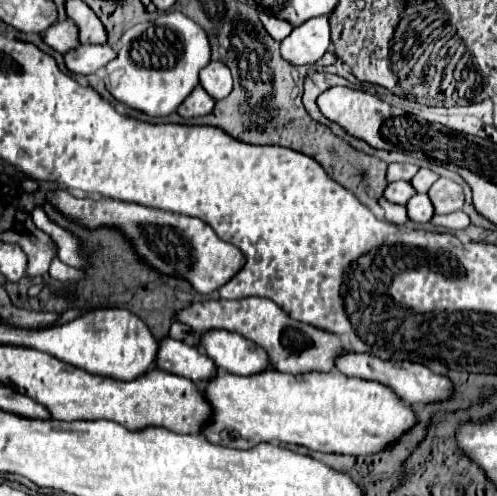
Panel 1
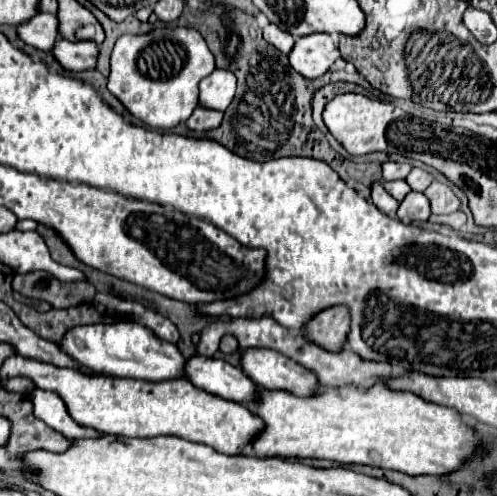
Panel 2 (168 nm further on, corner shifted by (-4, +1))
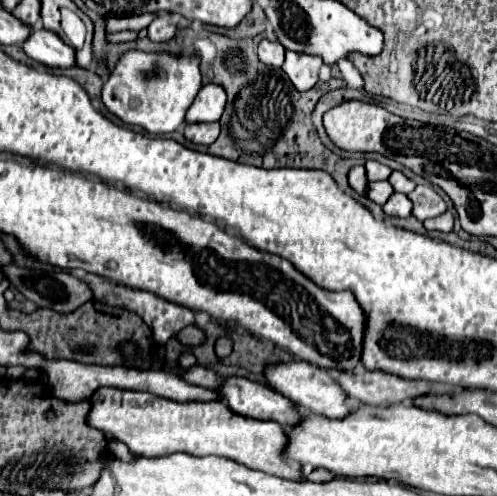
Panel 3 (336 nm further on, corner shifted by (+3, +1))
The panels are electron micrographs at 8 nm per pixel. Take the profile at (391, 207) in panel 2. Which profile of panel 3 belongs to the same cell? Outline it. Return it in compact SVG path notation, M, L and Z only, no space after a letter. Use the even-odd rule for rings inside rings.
M356 165L356 167L352 167L352 169L348 171L348 183L350 183L350 187L352 187L356 193L360 193L360 195L366 193L368 179L366 179L366 171L364 171L362 165Z

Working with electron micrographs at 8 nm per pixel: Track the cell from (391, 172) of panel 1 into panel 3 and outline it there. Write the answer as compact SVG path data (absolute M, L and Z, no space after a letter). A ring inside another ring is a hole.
M366 161L364 167L366 167L366 175L368 175L370 181L384 181L392 173L390 167L386 167L386 165L378 163L378 161Z

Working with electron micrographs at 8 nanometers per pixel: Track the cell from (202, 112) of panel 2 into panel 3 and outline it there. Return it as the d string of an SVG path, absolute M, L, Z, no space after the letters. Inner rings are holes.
M194 123L186 125L184 135L188 141L196 145L210 145L220 135L220 123Z

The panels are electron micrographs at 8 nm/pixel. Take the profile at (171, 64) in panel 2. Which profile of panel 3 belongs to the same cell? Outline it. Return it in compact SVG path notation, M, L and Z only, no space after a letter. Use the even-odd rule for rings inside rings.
M128 51L102 87L102 103L122 123L140 125L152 135L172 133L184 123L184 115L202 87L198 57L172 57L168 53Z

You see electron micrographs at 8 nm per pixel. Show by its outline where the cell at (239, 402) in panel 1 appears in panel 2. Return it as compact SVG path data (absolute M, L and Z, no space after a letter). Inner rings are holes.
M377 383L369 389L327 387L317 389L317 393L311 397L297 397L289 391L259 389L257 401L249 407L265 423L263 431L251 439L251 451L257 457L315 457L337 463L373 465L381 469L403 471L409 475L443 475L455 471L477 445L473 429L461 421L457 411L427 403L409 391L393 391L383 383Z

